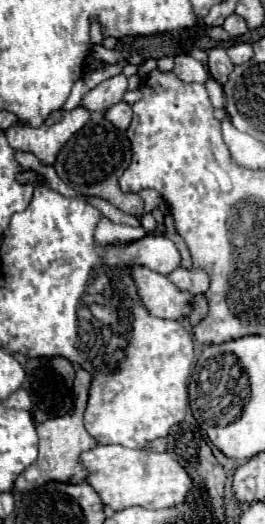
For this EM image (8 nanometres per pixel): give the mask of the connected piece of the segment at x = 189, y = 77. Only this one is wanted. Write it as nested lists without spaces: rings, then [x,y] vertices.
[[[178,54],[174,58],[174,74],[182,82],[200,82],[200,84],[204,84],[208,80],[206,68],[198,60],[194,60],[190,54]]]

